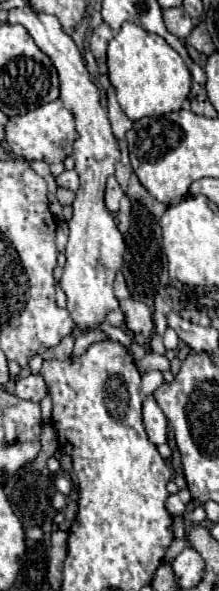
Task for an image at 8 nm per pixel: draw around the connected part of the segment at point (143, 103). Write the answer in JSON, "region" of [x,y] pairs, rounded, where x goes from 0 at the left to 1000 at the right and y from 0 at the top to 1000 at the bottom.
{"region":[[[571,39],[498,69],[489,107],[534,171],[598,205],[817,188],[872,154],[872,124],[826,93],[744,63],[662,52],[616,39]]]}

